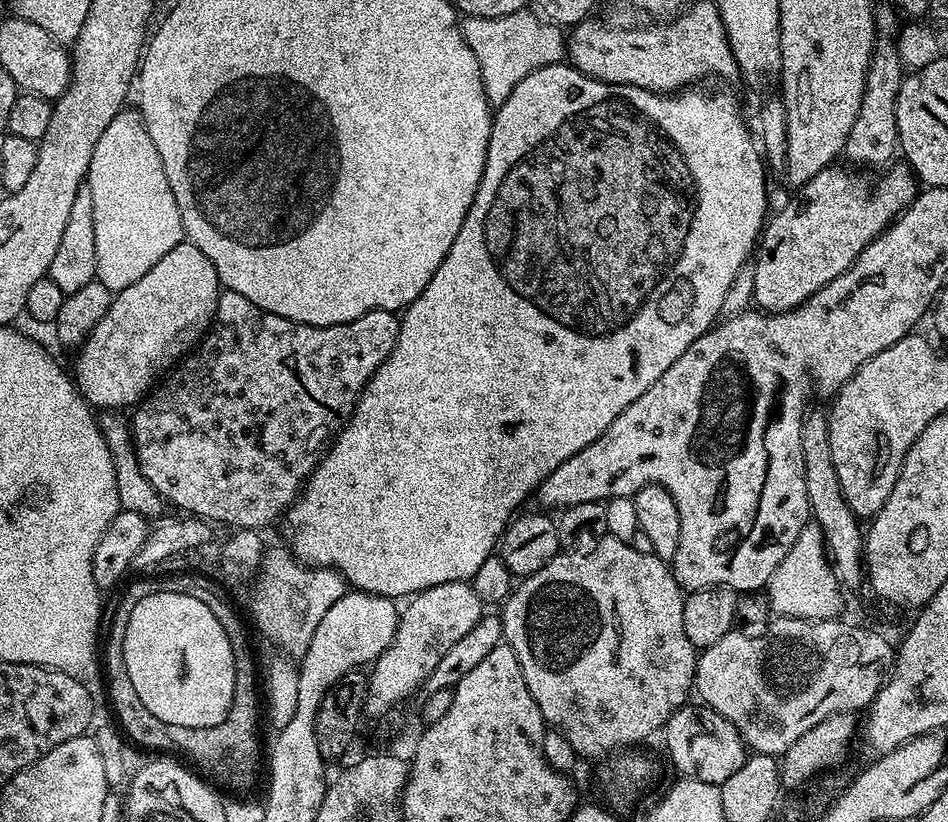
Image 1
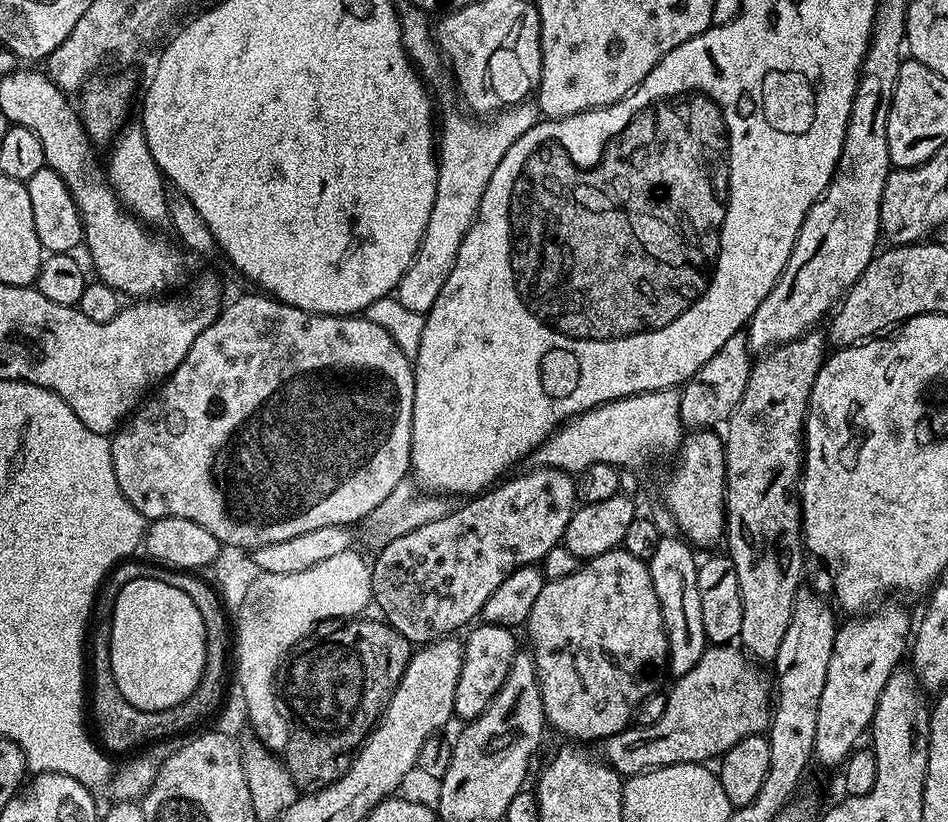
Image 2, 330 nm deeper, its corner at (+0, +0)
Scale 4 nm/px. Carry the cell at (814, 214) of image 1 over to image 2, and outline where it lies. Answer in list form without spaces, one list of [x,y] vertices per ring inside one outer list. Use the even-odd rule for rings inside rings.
[[[737,334],[726,338],[726,342],[716,351],[714,358],[710,358],[710,362],[706,362],[691,378],[684,381],[679,402],[681,425],[688,430],[712,430],[717,427],[715,424],[723,425],[738,406],[738,402],[746,390],[746,382],[752,373],[753,363],[754,353],[751,346],[748,345],[747,335]]]

